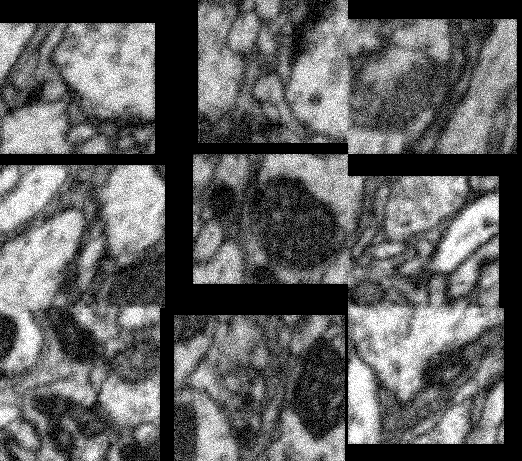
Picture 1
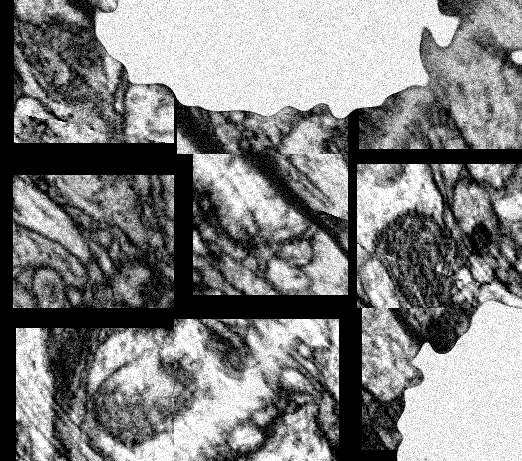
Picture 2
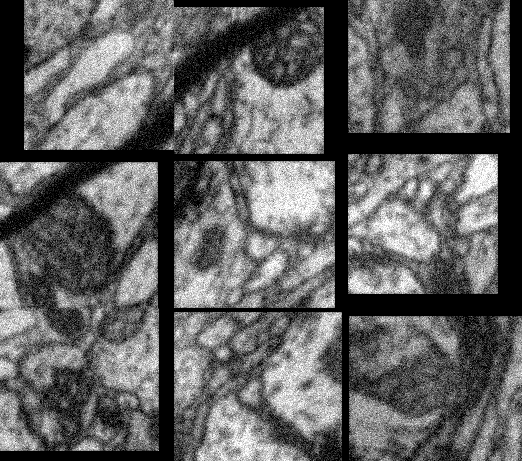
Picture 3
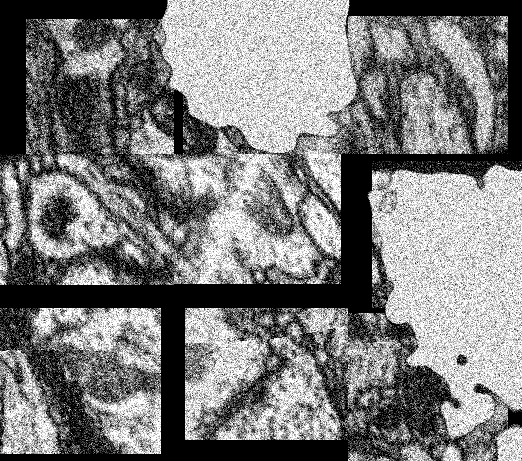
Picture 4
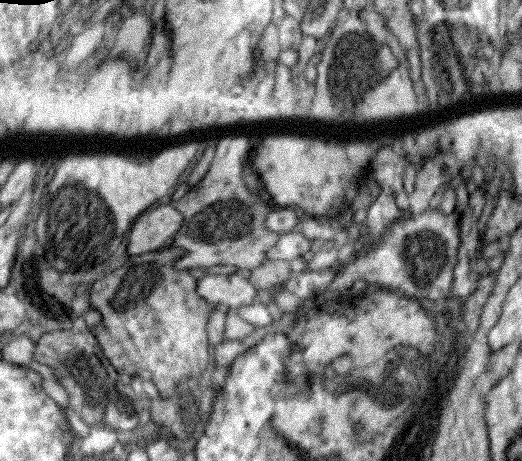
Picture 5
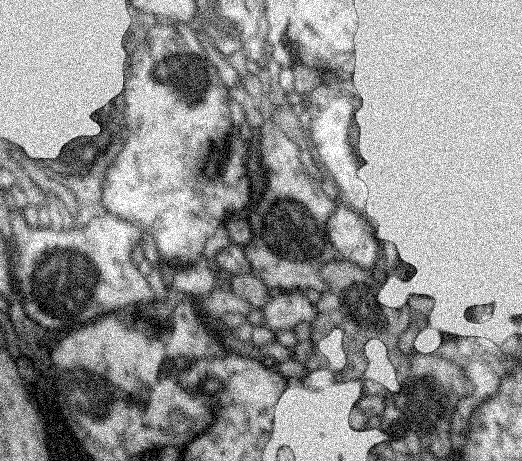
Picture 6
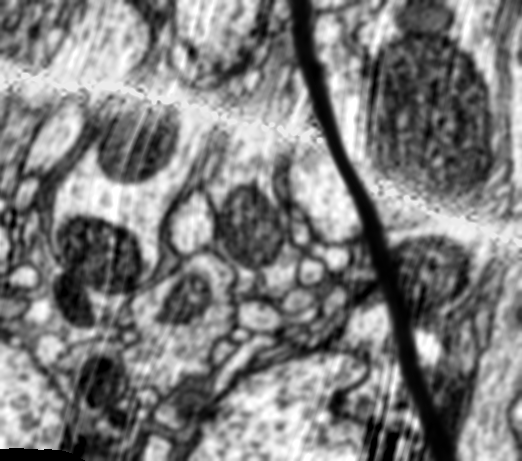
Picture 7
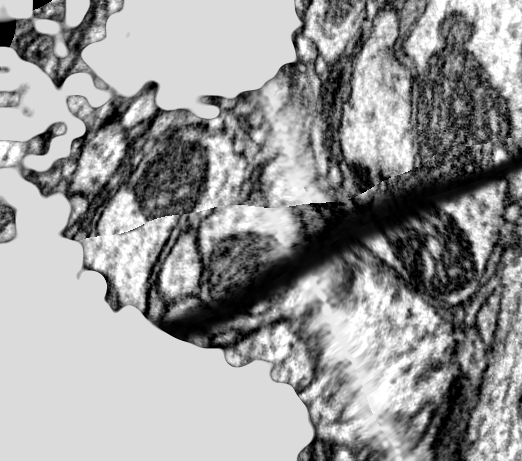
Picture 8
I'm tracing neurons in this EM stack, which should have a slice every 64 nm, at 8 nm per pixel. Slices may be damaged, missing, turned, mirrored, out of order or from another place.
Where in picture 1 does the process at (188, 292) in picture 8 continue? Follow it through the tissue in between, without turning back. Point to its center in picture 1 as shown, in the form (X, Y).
(345, 275)

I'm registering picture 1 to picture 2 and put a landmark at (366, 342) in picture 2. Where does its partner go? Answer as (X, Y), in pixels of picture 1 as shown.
(221, 60)

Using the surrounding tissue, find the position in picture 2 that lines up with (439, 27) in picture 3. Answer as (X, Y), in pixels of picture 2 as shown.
(54, 50)

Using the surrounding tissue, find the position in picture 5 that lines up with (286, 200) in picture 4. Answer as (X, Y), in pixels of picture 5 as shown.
(192, 219)

